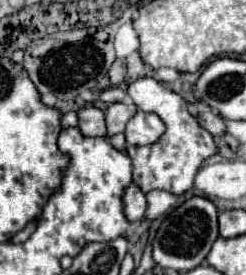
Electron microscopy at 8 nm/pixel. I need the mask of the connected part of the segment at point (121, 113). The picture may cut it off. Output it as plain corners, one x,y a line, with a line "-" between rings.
115,102
109,106
109,110
105,112
105,122
107,122
107,136
119,134
125,130
127,120
137,112
137,108
133,104
127,102

